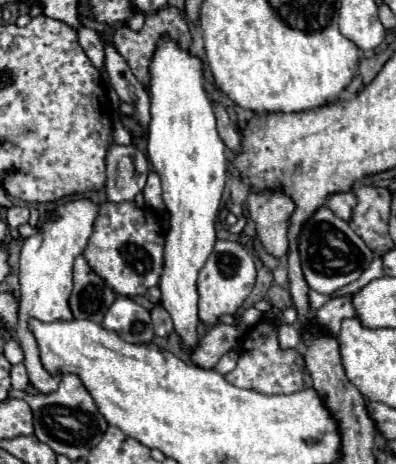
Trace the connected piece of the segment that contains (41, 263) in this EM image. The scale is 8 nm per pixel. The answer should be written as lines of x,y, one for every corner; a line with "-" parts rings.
74,200
56,208
58,218
46,220
40,224
40,232
24,240
20,252
20,312
18,312
18,326
16,338
24,350
24,366
28,370
30,384
40,394
56,392
62,374
50,374
40,362
40,350
28,322
32,318
40,322
58,322
58,320
72,320
72,310
68,306
68,298
72,292
72,264
76,256
80,256
86,248
86,242
92,234
92,222
96,218
96,206
90,200

